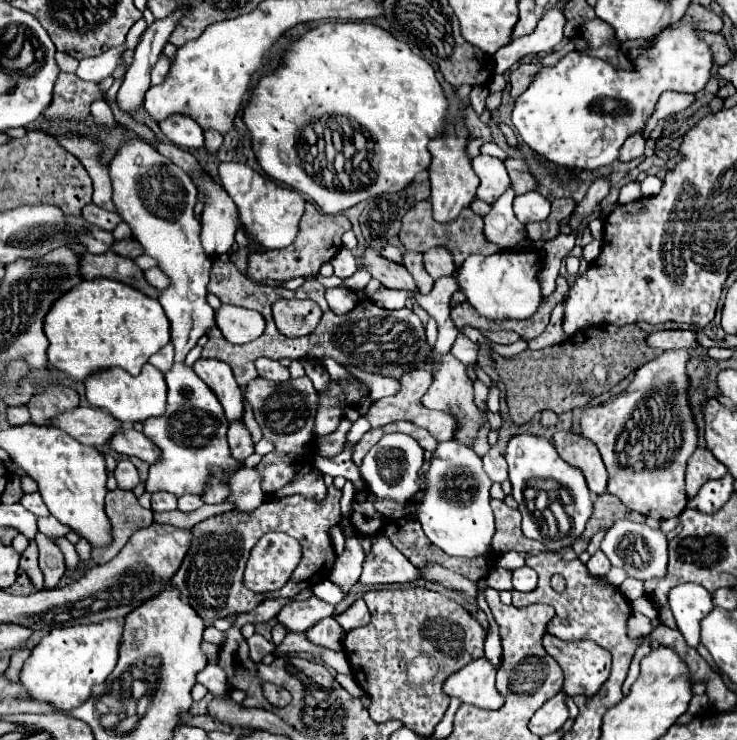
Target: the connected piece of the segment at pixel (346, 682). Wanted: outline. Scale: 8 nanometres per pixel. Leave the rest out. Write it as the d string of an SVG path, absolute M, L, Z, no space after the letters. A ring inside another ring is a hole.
M335 675L335 679L337 679L337 683L339 683L343 689L347 689L347 693L351 693L351 695L355 695L355 697L359 697L359 699L365 695L363 689L359 689L357 681L355 681L351 675Z

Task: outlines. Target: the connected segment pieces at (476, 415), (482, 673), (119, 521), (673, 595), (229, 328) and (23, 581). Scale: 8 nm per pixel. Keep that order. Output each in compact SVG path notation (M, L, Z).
M429 353L427 363L433 365L433 383L431 383L429 391L421 397L421 401L427 405L427 409L441 409L441 411L447 411L453 417L457 417L459 429L455 433L455 441L465 443L465 445L473 445L477 429L479 429L481 413L473 403L473 383L469 381L469 377L465 373L465 365L459 359L455 359L451 353L441 355L437 359L433 353Z
M485 657L475 659L467 669L453 673L445 681L445 693L483 709L501 709L505 705L505 697L495 689L495 667L491 667Z
M109 491L105 499L105 511L113 523L115 537L107 549L91 549L91 559L95 563L107 563L109 559L113 559L115 553L119 553L127 545L131 533L151 525L153 521L153 511L143 509L131 491Z
M695 583L679 585L679 587L671 589L669 605L671 605L675 621L679 625L679 631L685 635L685 641L691 647L697 647L701 619L707 613L711 613L711 609L713 609L711 593Z
M221 305L219 309L215 309L215 321L223 337L231 343L253 341L265 329L265 319L259 311L235 305Z
M19 571L19 573L17 573L17 581L15 581L11 587L7 587L5 591L7 591L7 593L15 593L15 595L31 595L35 589L33 589L29 577L27 577L23 571Z

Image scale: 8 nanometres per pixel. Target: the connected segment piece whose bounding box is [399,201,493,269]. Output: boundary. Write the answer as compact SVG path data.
M421 201L407 211L407 215L403 217L403 227L399 231L399 241L405 245L405 249L417 251L417 253L425 253L431 247L445 247L453 255L455 269L459 269L463 265L463 261L473 253L493 255L493 243L489 243L483 235L481 215L473 213L471 209L463 209L463 213L455 221L437 223L431 215L431 203L429 201Z

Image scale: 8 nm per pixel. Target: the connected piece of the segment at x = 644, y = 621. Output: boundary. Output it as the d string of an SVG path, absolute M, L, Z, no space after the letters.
M633 611L629 621L627 621L627 637L635 639L635 637L641 637L645 633L651 633L651 619Z

